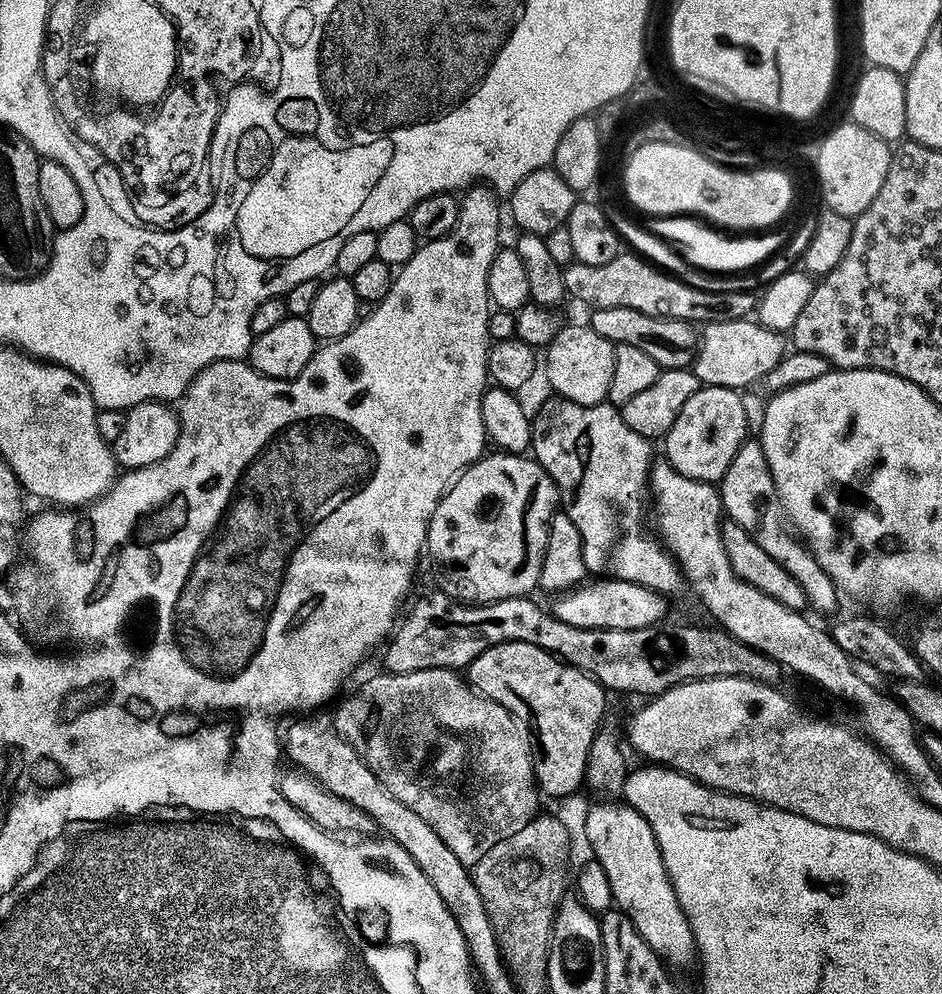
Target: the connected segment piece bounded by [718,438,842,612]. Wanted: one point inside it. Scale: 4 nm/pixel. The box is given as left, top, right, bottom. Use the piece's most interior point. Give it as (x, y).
(751, 502)

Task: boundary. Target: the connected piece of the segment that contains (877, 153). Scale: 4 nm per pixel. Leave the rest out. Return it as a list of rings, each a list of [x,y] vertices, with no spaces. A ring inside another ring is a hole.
[[[845,122],[820,142],[824,153],[821,155],[816,178],[824,178],[823,203],[843,216],[860,216],[862,210],[874,202],[878,190],[882,190],[886,182],[886,170],[890,170],[893,153],[889,141],[870,134],[870,130],[862,126]]]

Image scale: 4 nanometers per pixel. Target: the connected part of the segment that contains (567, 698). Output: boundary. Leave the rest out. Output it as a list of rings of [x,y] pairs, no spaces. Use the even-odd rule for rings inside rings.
[[[502,642],[498,646],[490,646],[490,650],[482,650],[482,654],[478,654],[478,658],[474,658],[474,662],[469,664],[466,669],[466,679],[477,692],[481,692],[482,695],[490,698],[491,700],[496,700],[502,706],[506,706],[506,710],[512,713],[512,715],[516,717],[517,721],[519,721],[519,723],[526,729],[531,743],[535,745],[534,779],[538,785],[539,791],[543,793],[545,797],[568,796],[571,792],[576,792],[579,788],[582,788],[582,785],[584,784],[584,775],[586,774],[586,766],[588,765],[590,746],[594,742],[597,730],[600,729],[600,723],[604,720],[604,713],[606,711],[606,705],[604,705],[606,690],[602,685],[600,685],[600,683],[598,683],[597,680],[594,679],[593,676],[587,676],[585,672],[578,670],[572,664],[567,664],[565,660],[560,659],[560,657],[554,655],[553,652],[542,650],[542,646],[534,646],[530,642]]]

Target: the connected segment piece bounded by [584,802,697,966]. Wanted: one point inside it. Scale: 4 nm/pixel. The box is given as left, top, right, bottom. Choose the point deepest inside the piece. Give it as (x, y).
(622, 842)

